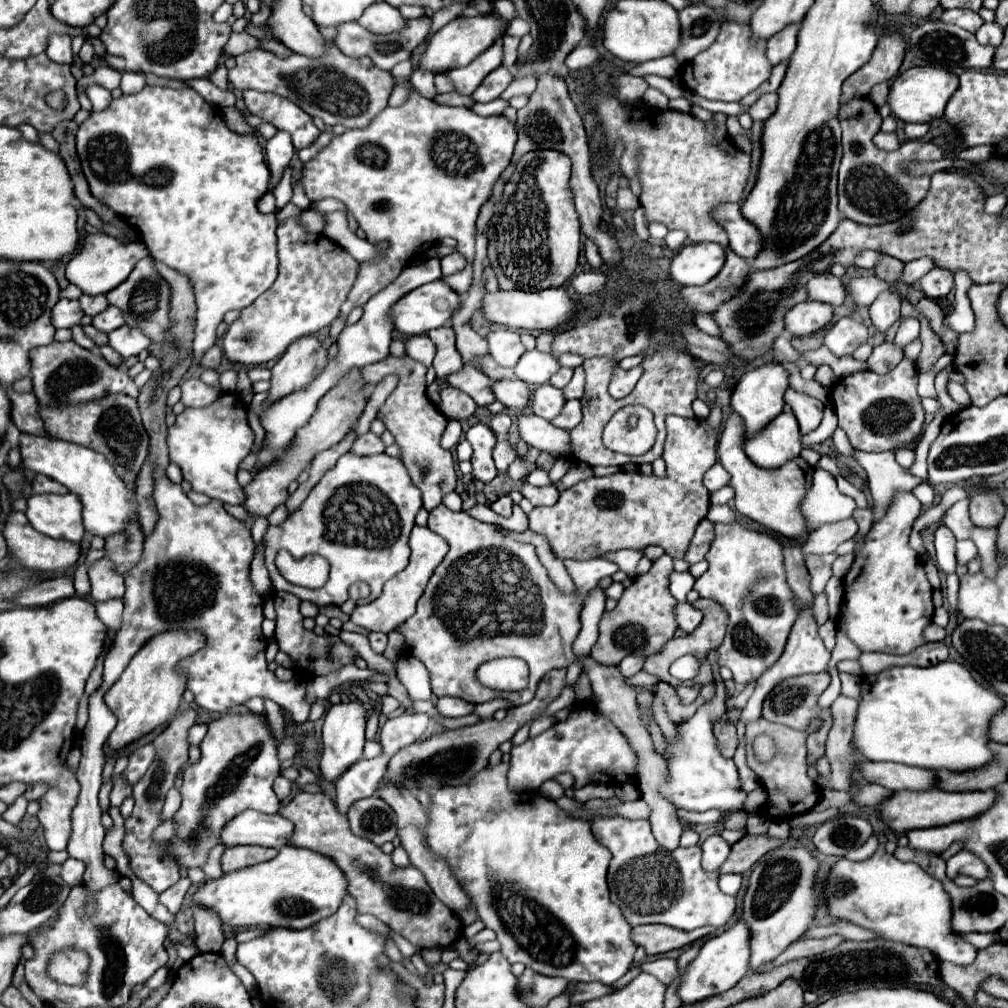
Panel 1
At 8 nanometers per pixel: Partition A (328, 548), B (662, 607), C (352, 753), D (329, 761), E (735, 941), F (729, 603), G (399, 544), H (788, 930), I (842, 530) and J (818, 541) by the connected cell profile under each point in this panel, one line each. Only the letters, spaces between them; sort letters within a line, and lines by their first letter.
A G
B
C D
E
F
H
I J

